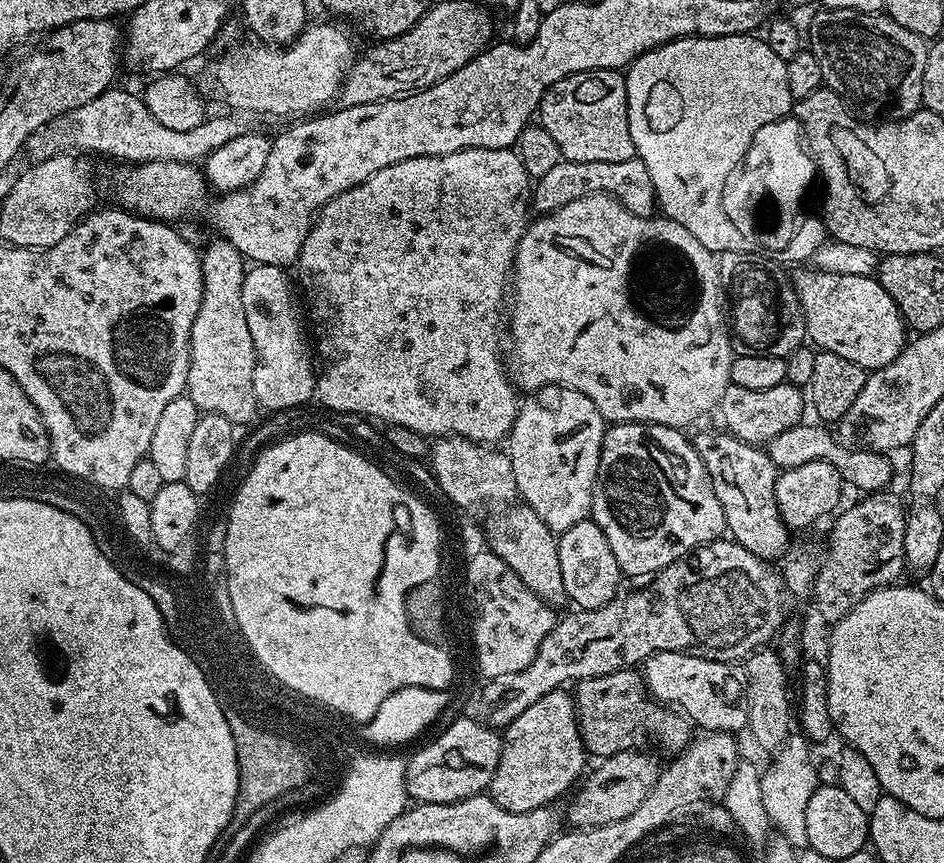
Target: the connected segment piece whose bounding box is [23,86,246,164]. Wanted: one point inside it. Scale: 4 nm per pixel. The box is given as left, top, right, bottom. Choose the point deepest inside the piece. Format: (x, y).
(117, 123)

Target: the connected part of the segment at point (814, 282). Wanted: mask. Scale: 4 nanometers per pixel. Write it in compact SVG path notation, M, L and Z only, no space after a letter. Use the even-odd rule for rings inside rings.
M819 270L796 276L795 299L804 307L807 339L819 351L839 354L865 370L894 362L906 343L906 325L899 306L886 294L875 275L830 274Z

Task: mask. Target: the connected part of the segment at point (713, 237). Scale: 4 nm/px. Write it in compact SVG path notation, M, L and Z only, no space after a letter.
M759 35L727 36L726 38L706 38L705 36L683 36L680 40L672 40L668 44L659 44L654 50L642 54L635 62L629 64L624 76L626 82L626 98L628 99L628 121L630 122L630 138L636 147L636 155L642 162L646 162L646 170L650 170L650 182L654 182L656 203L659 211L668 219L678 222L678 226L686 226L706 250L717 254L726 252L751 252L754 245L740 228L730 222L726 210L722 206L722 190L726 182L733 176L738 165L748 154L748 147L752 145L754 134L766 126L766 122L781 120L793 111L794 101L790 94L790 82L786 82L786 62L766 46L766 42Z

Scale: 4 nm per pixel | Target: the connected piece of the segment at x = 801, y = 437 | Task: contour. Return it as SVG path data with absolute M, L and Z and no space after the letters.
M801 422L790 426L790 430L782 430L766 445L768 456L774 462L777 470L793 468L794 466L806 466L806 462L818 462L825 460L835 466L840 472L840 479L845 485L856 488L865 488L865 493L871 494L887 489L892 480L892 464L888 461L889 457L882 452L874 452L870 448L863 446L851 446L847 448L844 444L839 444L830 433L827 432L825 425L820 422L808 424Z

